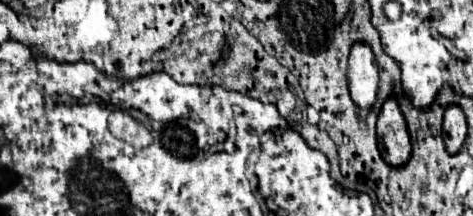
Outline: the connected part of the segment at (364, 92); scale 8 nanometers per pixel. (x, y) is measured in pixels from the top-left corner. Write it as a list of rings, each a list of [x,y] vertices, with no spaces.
[[[361,43],[353,45],[349,55],[349,93],[357,107],[371,109],[377,101],[379,91],[379,77],[377,77],[377,61],[373,57],[373,51]]]

